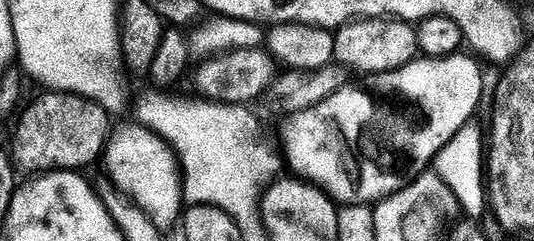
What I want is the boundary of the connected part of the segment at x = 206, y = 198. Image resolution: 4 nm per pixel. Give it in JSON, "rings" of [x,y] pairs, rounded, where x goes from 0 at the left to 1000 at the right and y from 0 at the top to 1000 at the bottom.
{"rings":[[[283,373],[275,386],[272,386],[253,432],[249,432],[249,456],[253,440],[253,473],[249,473],[251,494],[257,502],[257,510],[268,527],[279,531],[283,544],[287,544],[290,556],[301,564],[315,602],[324,618],[326,635],[330,639],[330,660],[333,664],[337,701],[339,701],[339,784],[343,793],[343,822],[345,842],[348,851],[356,855],[403,855],[414,863],[416,876],[419,876],[425,892],[431,896],[431,905],[440,900],[440,871],[470,871],[470,921],[493,921],[493,896],[491,896],[491,867],[489,867],[489,805],[487,797],[481,797],[479,772],[474,763],[478,751],[485,747],[500,747],[506,739],[511,705],[507,693],[500,689],[500,680],[489,680],[483,697],[478,705],[455,705],[448,697],[448,680],[451,680],[451,664],[448,664],[448,631],[455,622],[455,606],[459,598],[466,598],[472,585],[478,581],[476,560],[478,548],[485,531],[485,506],[478,490],[476,473],[463,448],[455,440],[444,440],[440,423],[404,423],[399,415],[390,415],[384,407],[367,407],[369,415],[358,415],[354,407],[339,407],[335,398],[320,398],[316,390],[305,390],[301,382],[294,382],[290,373]]]}

